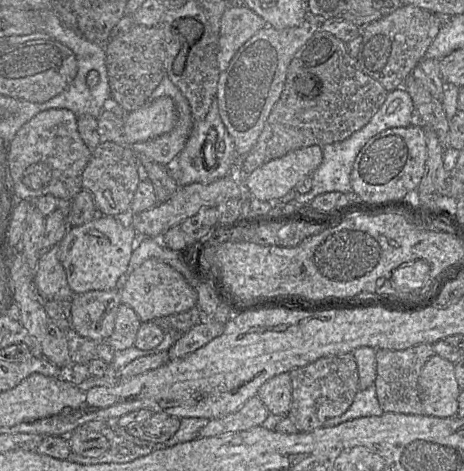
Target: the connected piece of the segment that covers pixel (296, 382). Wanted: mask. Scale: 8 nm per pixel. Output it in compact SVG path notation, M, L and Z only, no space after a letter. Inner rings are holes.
M352 353L322 357L304 367L291 370L289 374L292 401L287 416L299 432L312 431L323 426L328 418L343 414L359 391L358 368Z

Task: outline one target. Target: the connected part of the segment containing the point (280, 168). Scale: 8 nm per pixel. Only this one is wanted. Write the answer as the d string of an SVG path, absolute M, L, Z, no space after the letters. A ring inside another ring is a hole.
M312 145L299 148L256 168L249 175L245 176L244 185L255 198L277 205L279 204L277 199L283 197L291 189L295 188L306 176L312 176L322 160L323 153L321 146Z

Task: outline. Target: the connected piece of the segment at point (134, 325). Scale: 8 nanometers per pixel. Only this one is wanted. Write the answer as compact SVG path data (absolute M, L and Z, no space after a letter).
M120 304L113 333L107 342L114 350L124 350L134 346L141 323L140 318L130 306Z

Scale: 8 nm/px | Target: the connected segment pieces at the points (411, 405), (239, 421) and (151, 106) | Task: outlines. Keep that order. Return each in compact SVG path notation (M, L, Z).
M422 343L405 350L376 350L376 386L377 399L384 412L424 415L419 396L418 378L427 360L435 355L433 344Z
M257 395L249 398L237 411L222 418L210 419L199 431L199 437L215 437L260 426L269 411Z
M162 96L126 114L124 135L129 144L144 142L170 132L177 121L174 101Z

